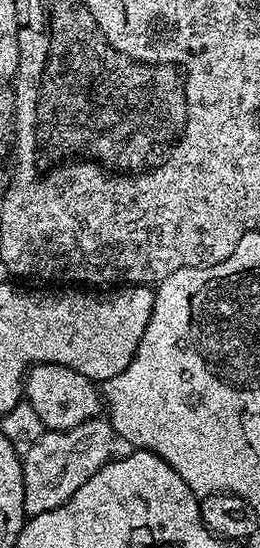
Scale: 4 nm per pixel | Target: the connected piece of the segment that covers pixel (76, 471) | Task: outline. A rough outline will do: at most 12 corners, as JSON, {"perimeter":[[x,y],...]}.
{"perimeter":[[103,416],[47,430],[21,458],[24,511],[69,501],[112,461]]}

